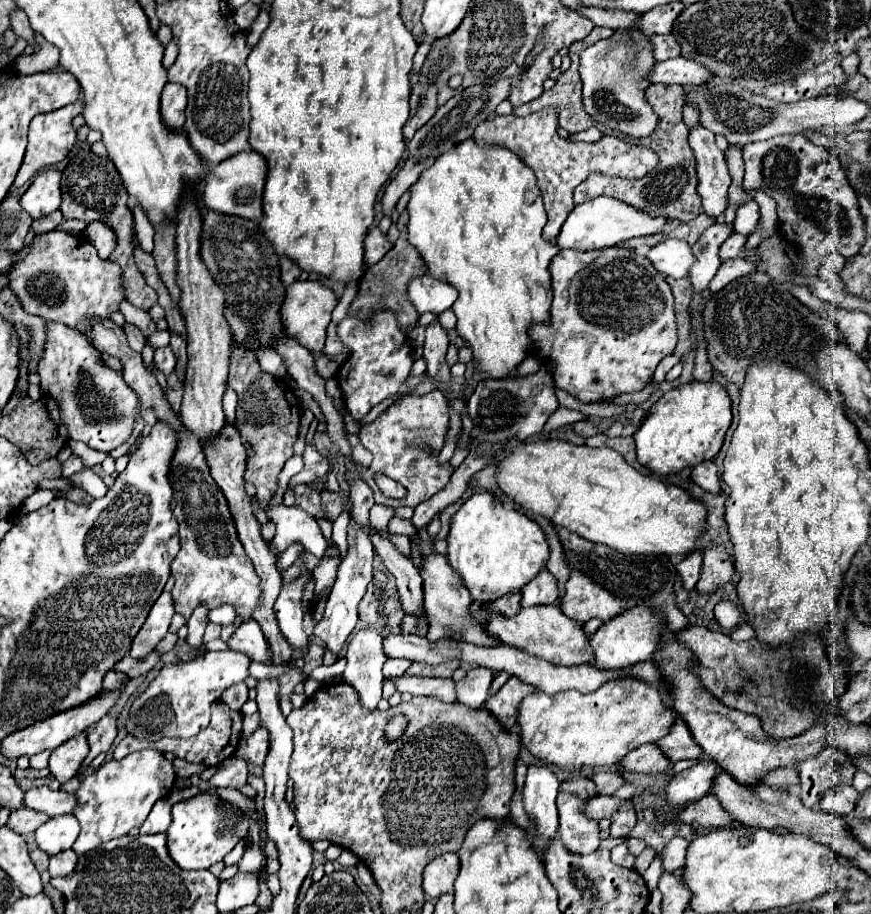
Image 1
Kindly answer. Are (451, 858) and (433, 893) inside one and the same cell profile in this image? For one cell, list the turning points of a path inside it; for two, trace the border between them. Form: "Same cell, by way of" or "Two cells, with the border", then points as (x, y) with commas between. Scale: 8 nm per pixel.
Same cell, by way of (444, 877)

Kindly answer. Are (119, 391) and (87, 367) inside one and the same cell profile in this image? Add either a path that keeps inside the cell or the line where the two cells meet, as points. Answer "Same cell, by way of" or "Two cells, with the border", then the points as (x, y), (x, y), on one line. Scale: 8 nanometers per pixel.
Same cell, by way of (121, 387)

